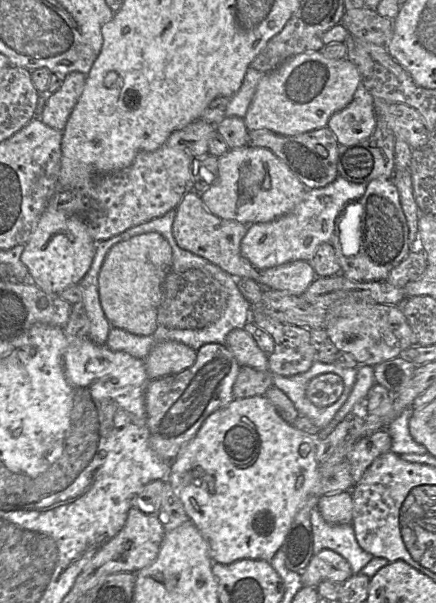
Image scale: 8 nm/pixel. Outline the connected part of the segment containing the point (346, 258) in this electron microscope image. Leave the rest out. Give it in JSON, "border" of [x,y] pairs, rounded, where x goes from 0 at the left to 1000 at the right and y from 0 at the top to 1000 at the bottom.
{"border":[[[856,297],[842,303],[837,320],[821,333],[830,340],[821,418],[814,423],[791,423],[782,418],[773,388],[759,400],[782,443],[780,453],[803,464],[823,468],[885,464],[892,451],[943,415],[938,378],[913,312],[899,297]]]}

